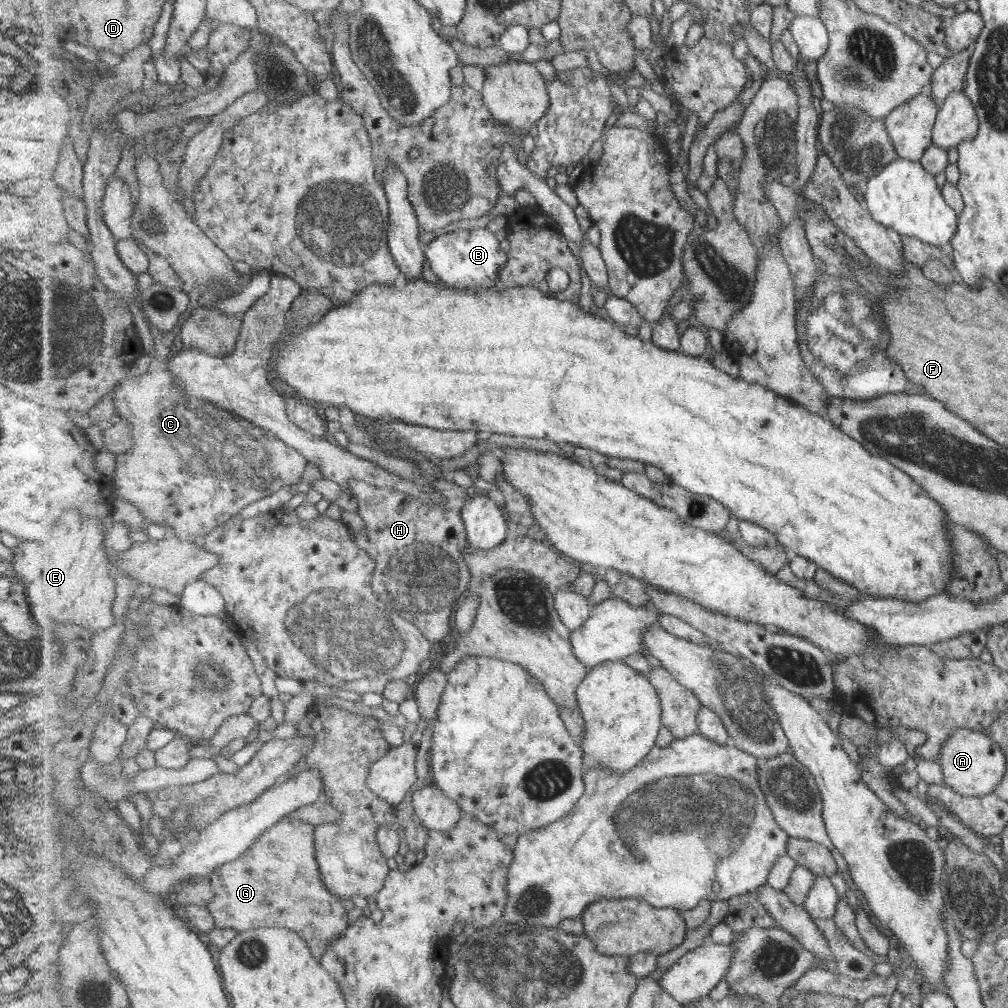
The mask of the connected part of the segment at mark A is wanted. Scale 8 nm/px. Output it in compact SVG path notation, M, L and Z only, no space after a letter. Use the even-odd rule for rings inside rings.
M973 727L955 729L945 738L935 762L941 767L942 784L953 788L957 794L971 797L996 794L997 785L1007 770L1007 760L997 742L993 742L985 731L975 731Z

